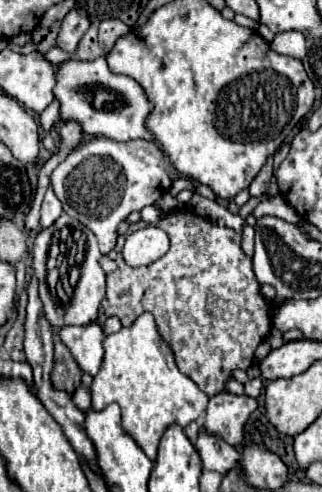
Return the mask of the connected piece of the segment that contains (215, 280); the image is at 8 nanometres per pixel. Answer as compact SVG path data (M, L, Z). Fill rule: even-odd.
M178 208L166 214L156 224L168 234L170 250L148 266L132 268L122 258L122 246L126 236L132 230L138 230L144 226L148 226L148 222L140 220L138 224L130 226L122 236L118 236L118 244L116 244L118 270L108 274L108 288L102 300L102 310L106 316L120 318L122 326L130 326L144 310L148 310L156 320L162 340L168 342L180 372L190 376L198 384L198 388L204 390L208 396L224 392L226 390L224 382L230 376L230 372L234 368L246 370L252 364L256 346L268 336L272 326L270 304L260 294L258 290L260 284L256 282L256 276L252 274L252 258L242 252L240 236L232 228L218 226L216 222L210 222L208 218L202 218L188 208Z

